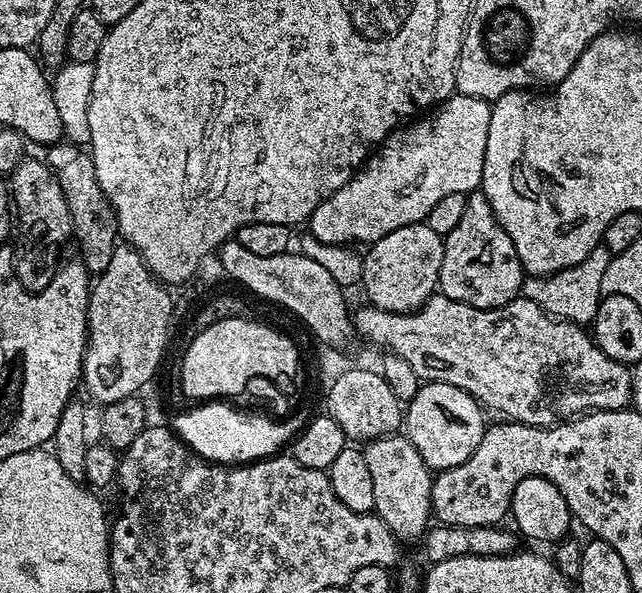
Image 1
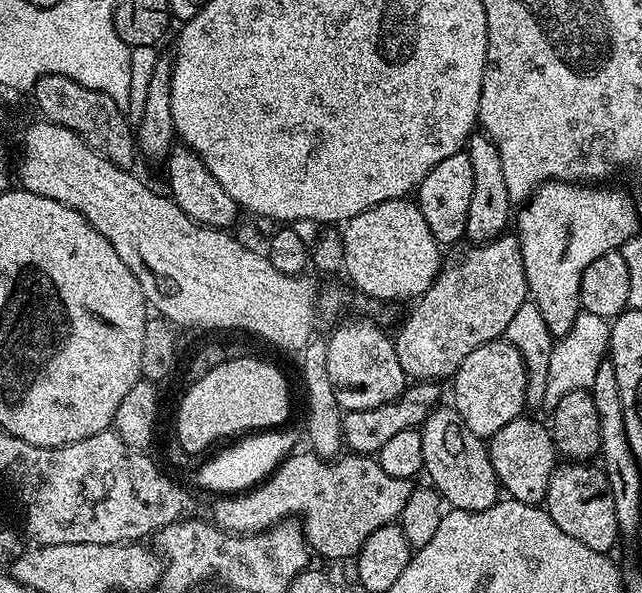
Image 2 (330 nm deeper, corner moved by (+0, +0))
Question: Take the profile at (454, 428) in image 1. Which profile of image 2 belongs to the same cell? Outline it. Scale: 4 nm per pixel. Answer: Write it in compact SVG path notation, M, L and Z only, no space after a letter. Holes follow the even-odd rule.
M505 338L491 340L468 355L451 377L451 403L466 427L482 438L491 438L525 411L527 382L528 368L522 354Z

